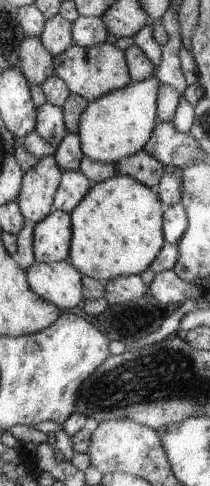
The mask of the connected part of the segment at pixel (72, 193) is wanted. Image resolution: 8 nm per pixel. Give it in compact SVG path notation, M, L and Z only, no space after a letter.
M80 169L62 171L59 188L54 194L53 211L70 213L85 198L92 184L91 180Z

